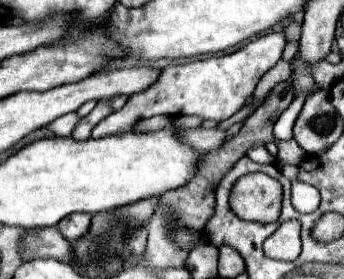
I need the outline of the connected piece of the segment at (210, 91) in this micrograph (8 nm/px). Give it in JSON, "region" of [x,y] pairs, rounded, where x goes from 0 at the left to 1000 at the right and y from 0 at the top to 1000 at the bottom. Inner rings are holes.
{"region":[[[779,118],[756,125],[750,140],[727,147],[721,161],[669,197],[605,204],[593,219],[564,219],[541,233],[494,233],[465,262],[459,290],[442,312],[384,341],[349,398],[331,398],[308,427],[297,427],[267,462],[267,498],[384,470],[384,448],[401,427],[442,412],[576,412],[587,427],[651,434],[703,391],[715,355],[738,333],[756,276],[820,211],[826,161],[826,118]]]}

